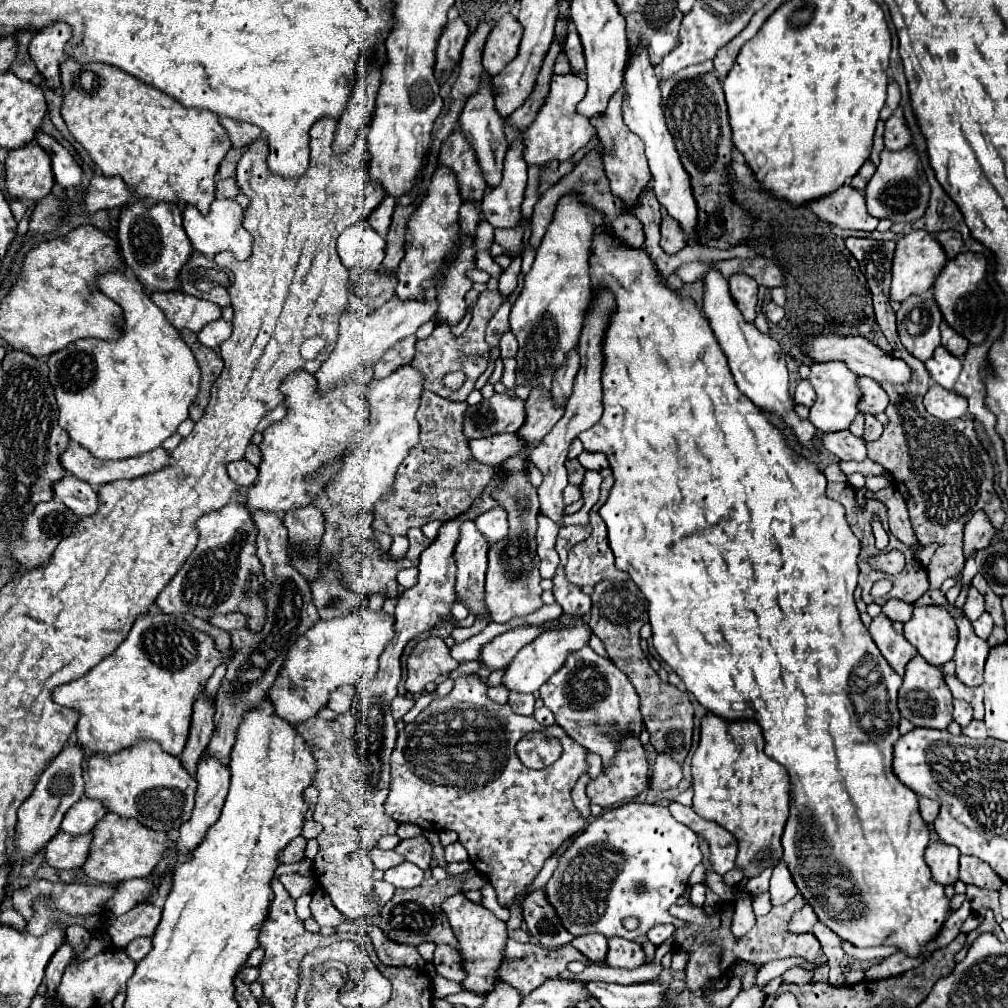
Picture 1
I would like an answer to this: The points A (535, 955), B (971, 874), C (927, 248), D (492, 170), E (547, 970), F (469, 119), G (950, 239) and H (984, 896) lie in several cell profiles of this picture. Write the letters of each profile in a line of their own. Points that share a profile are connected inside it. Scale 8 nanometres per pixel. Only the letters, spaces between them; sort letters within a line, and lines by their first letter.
A E
B
C
D F
G
H

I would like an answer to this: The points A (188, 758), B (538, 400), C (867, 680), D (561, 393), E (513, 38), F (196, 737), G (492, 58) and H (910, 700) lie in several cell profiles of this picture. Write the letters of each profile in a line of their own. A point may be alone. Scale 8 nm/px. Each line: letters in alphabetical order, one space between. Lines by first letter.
A F
B
C
D
E G
H

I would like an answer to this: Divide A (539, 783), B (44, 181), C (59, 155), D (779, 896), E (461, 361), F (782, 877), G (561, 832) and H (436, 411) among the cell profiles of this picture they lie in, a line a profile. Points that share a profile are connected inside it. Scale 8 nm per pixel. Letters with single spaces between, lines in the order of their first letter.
A G
B
C
D F
E
H

